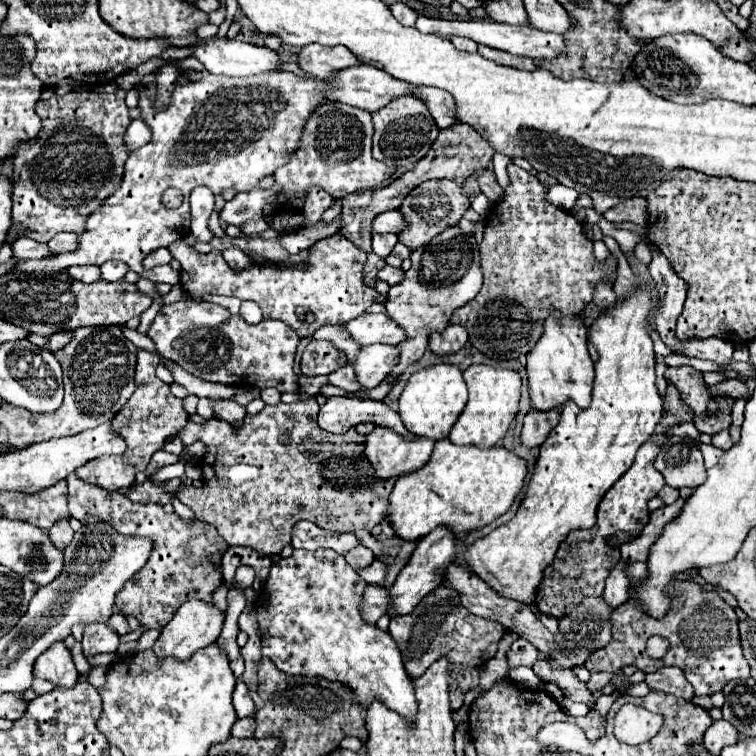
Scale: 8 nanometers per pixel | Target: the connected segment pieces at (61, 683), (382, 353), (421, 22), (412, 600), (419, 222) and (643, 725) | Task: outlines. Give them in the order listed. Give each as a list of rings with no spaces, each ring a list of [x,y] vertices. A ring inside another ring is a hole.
[[[63,641],[55,643],[49,651],[45,651],[45,655],[39,655],[33,667],[33,675],[51,681],[57,687],[73,687],[79,681],[71,651],[65,647]]]
[[[395,345],[363,347],[355,363],[357,381],[365,389],[377,387],[389,375],[389,371],[393,371],[393,367],[397,365],[397,359],[399,359],[399,347]]]
[[[419,15],[417,25],[415,25],[421,33],[435,33],[441,35],[443,39],[451,39],[453,35],[461,35],[467,39],[473,39],[479,45],[487,45],[499,51],[507,51],[511,55],[521,55],[521,57],[529,57],[535,61],[541,59],[555,59],[557,53],[561,53],[565,49],[565,41],[563,35],[555,35],[555,33],[545,33],[545,31],[537,31],[533,27],[517,27],[517,25],[505,25],[505,23],[495,23],[495,21],[443,21],[443,19],[429,19]]]
[[[447,527],[433,529],[427,537],[423,537],[417,543],[409,563],[401,569],[401,573],[397,575],[397,581],[389,589],[389,595],[391,595],[389,611],[387,611],[389,617],[411,613],[427,593],[431,593],[439,587],[439,583],[443,579],[443,573],[445,573],[445,567],[455,561],[455,547],[457,547],[455,545],[455,535]]]
[[[435,179],[435,181],[425,181],[421,187],[415,187],[399,207],[399,211],[405,217],[407,227],[399,235],[399,243],[415,251],[417,247],[429,243],[437,233],[441,233],[447,227],[453,227],[459,223],[463,213],[469,209],[469,199],[461,193],[461,187],[449,179]]]
[[[625,704],[615,717],[615,737],[627,745],[639,745],[655,737],[661,725],[661,715],[649,713],[641,706]]]

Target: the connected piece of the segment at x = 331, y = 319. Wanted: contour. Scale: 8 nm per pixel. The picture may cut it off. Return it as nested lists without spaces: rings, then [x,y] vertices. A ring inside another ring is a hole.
[[[177,241],[169,247],[169,251],[181,263],[181,287],[193,299],[199,301],[201,295],[213,293],[213,295],[231,295],[231,297],[237,297],[241,301],[245,301],[245,299],[255,301],[261,307],[265,319],[279,319],[279,321],[287,323],[289,327],[293,327],[293,331],[297,331],[297,335],[301,335],[301,337],[311,337],[319,327],[329,325],[329,323],[331,325],[345,325],[349,319],[355,319],[357,315],[361,315],[369,305],[383,303],[381,295],[375,289],[363,285],[363,279],[361,279],[363,275],[359,271],[345,271],[345,267],[343,269],[335,267],[335,265],[351,265],[351,259],[347,263],[335,263],[333,247],[315,247],[315,249],[311,249],[303,269],[299,269],[299,267],[293,267],[293,269],[291,267],[279,267],[279,265],[273,265],[273,263],[253,263],[243,271],[231,269],[225,263],[221,251],[217,251],[217,249],[213,249],[211,253],[199,253],[195,247],[189,247],[187,243]]]

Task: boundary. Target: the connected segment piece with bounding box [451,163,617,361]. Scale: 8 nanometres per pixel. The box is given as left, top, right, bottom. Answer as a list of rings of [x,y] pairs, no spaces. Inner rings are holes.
[[[507,165],[510,185],[503,193],[501,203],[497,203],[487,219],[483,241],[481,241],[481,267],[483,267],[483,287],[475,299],[465,307],[457,309],[451,323],[463,325],[469,333],[469,343],[483,355],[509,361],[527,355],[537,339],[541,337],[543,323],[553,311],[565,311],[565,315],[579,315],[587,303],[593,299],[593,291],[601,281],[615,283],[617,259],[609,255],[605,261],[597,261],[593,255],[593,241],[585,235],[583,223],[579,223],[571,211],[551,205],[545,199],[547,187],[539,179],[517,165]]]

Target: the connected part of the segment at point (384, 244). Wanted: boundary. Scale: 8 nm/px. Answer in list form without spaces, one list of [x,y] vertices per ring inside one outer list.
[[[373,233],[373,253],[377,253],[383,261],[389,257],[395,243],[397,243],[397,235],[393,235],[393,233],[385,233],[385,235]]]

